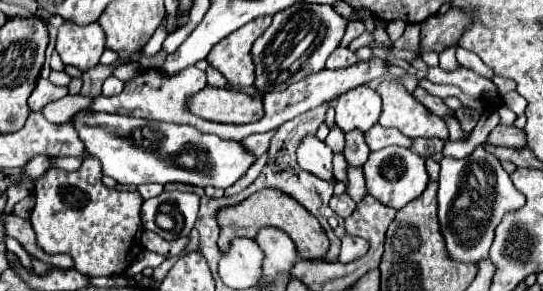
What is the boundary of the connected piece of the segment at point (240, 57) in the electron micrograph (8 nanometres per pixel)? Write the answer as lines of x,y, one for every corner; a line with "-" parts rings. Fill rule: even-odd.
266,16
257,18
240,27
240,31
234,31
226,39
222,39
206,57
208,65
218,69
228,85
238,85
238,87
248,87
254,83
254,65
250,59
250,49
252,43
268,29
272,22
272,17

